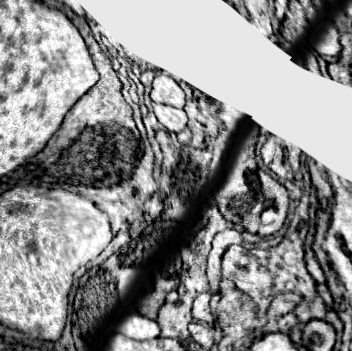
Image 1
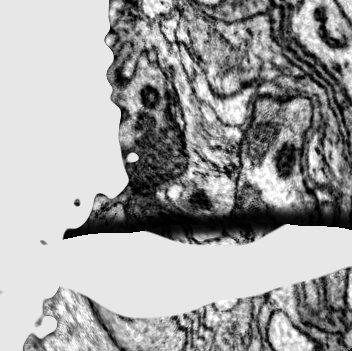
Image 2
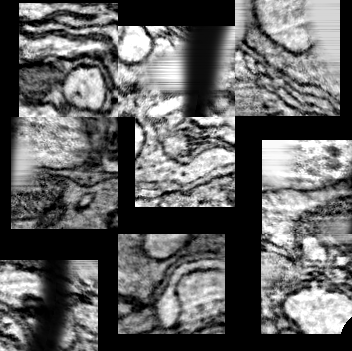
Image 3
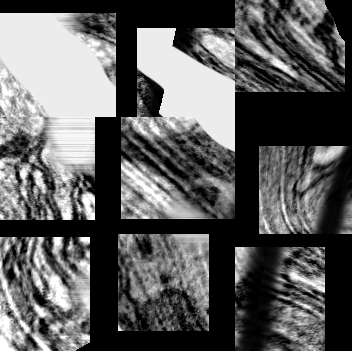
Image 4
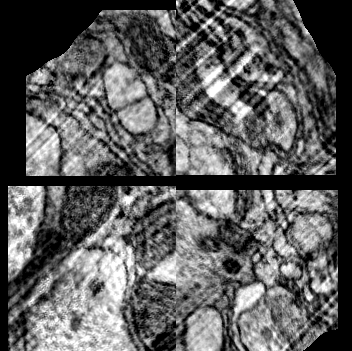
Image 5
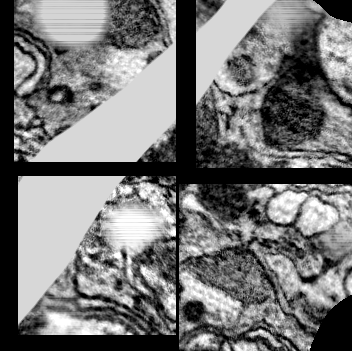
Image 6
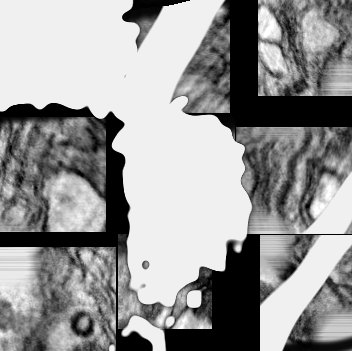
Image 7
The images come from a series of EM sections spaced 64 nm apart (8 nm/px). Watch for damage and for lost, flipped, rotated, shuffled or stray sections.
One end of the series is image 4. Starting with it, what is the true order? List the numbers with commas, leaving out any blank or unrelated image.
4, 7, 2, 6, 3, 1, 5

